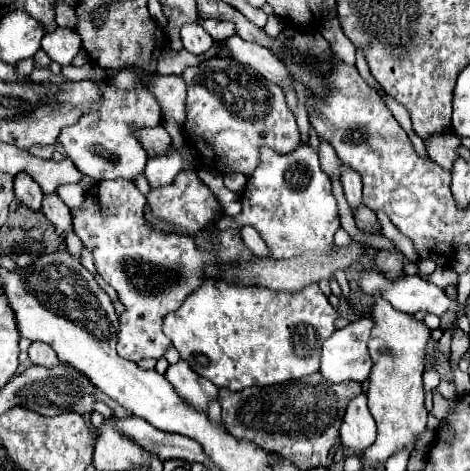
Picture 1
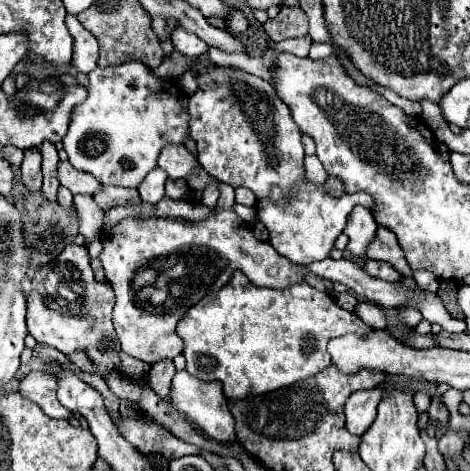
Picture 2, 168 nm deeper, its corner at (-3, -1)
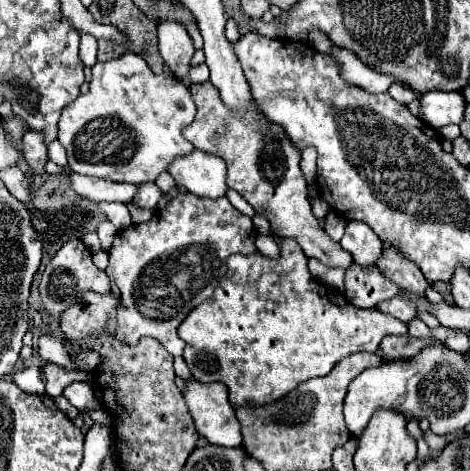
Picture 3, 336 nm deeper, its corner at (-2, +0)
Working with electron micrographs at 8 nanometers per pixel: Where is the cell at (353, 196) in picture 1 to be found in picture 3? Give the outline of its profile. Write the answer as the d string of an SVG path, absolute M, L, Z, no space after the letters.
M348 222L340 246L352 254L354 264L374 266L382 254L382 242L364 222Z

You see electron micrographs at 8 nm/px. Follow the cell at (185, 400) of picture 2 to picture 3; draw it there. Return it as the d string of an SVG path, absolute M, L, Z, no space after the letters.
M188 380L186 382L186 390L184 390L184 400L190 408L190 414L196 422L196 430L200 436L204 436L210 444L216 446L228 446L228 448L236 448L242 446L242 434L240 434L240 424L236 420L234 408L228 402L228 390L224 384L214 382L214 384L202 384L196 380Z

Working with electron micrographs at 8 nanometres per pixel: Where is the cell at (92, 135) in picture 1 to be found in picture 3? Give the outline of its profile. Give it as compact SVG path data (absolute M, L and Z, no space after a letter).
M124 52L116 60L96 62L92 66L90 90L78 96L70 106L62 110L58 122L58 140L68 150L68 168L76 174L106 178L114 182L144 184L154 182L160 172L164 172L174 158L194 152L194 146L182 136L182 130L192 124L196 106L192 102L188 86L184 86L174 76L156 76L148 64L134 52Z

